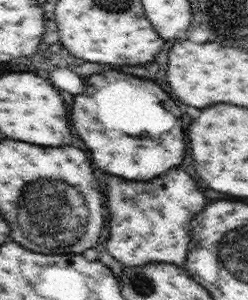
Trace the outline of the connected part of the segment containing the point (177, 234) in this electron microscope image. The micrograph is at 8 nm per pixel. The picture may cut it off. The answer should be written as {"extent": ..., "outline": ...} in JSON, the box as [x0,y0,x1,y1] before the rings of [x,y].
{"extent":[107,168,207,266],"outline":[[[171,168],[157,180],[135,182],[109,176],[107,180],[107,206],[111,236],[107,250],[125,266],[137,266],[147,262],[171,262],[181,266],[189,252],[189,222],[207,204],[205,194],[195,180],[181,168]]]}

